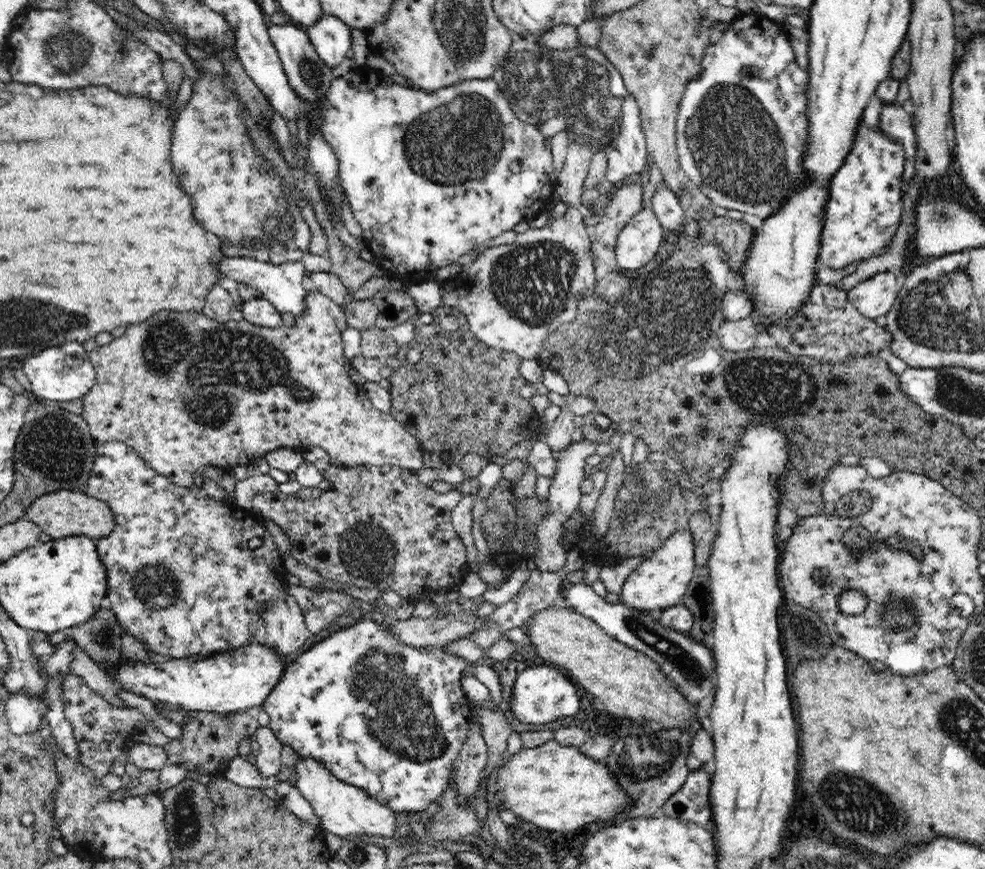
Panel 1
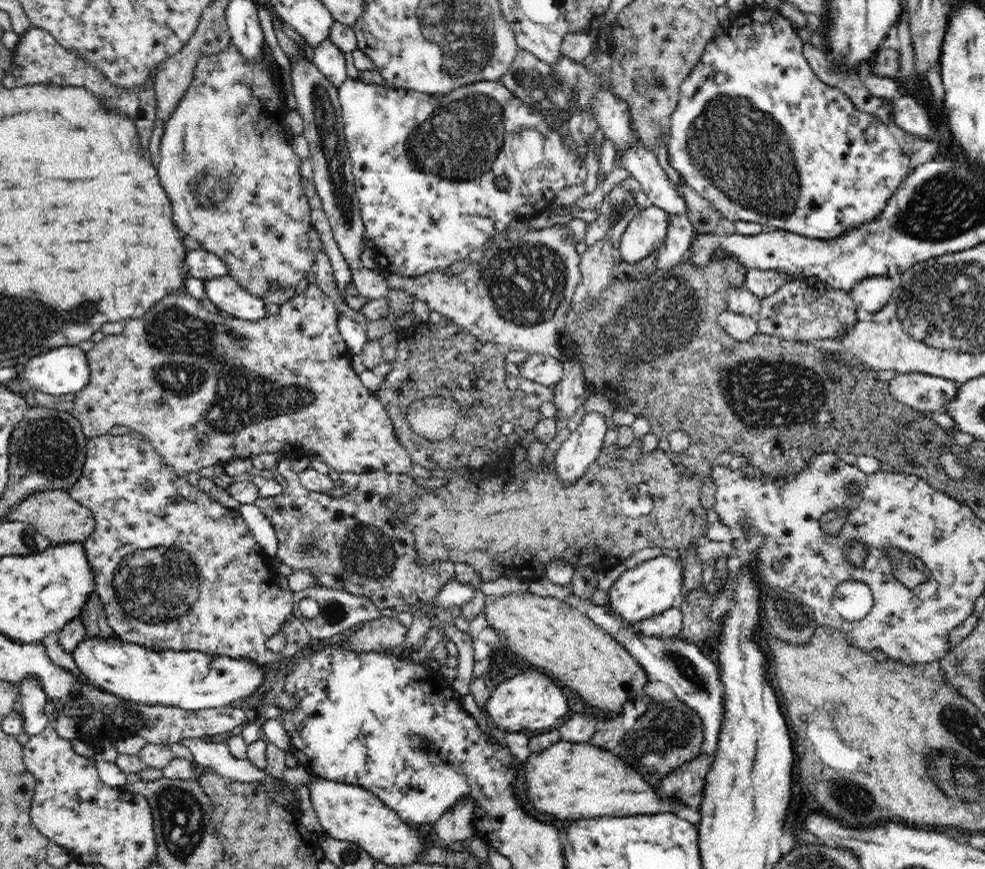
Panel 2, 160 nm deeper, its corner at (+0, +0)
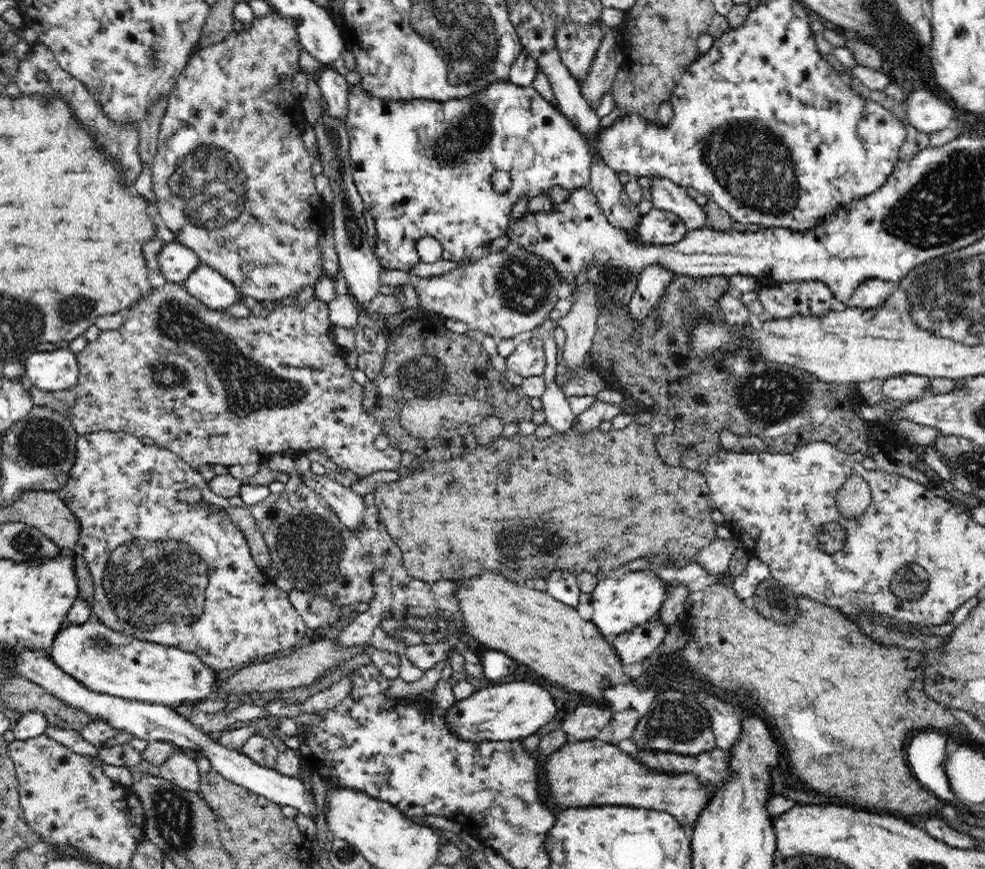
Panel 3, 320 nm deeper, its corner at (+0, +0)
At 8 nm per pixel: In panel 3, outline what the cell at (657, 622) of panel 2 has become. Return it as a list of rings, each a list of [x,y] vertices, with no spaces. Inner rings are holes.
[[[653,618],[644,624],[636,625],[632,630],[619,634],[612,645],[622,657],[624,664],[636,664],[656,652],[668,632],[666,621]]]

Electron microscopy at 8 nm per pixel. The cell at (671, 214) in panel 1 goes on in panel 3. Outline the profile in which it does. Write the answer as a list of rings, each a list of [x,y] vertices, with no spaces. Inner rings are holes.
[[[659,264],[646,266],[639,274],[638,284],[632,295],[630,315],[632,317],[638,317],[638,319],[645,317],[649,313],[649,310],[652,310],[658,301],[661,300],[661,294],[664,292],[666,286],[668,286],[669,281],[672,280],[673,274],[674,272],[667,268],[662,268]]]

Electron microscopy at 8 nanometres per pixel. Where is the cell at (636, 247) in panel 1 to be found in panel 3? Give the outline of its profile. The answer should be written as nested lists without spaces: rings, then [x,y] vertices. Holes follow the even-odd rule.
[[[652,208],[644,214],[637,225],[637,242],[653,245],[671,245],[680,242],[688,231],[676,214],[657,208]]]

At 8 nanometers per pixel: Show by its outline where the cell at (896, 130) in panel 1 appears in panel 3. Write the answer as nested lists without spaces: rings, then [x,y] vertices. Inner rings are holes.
[[[918,90],[910,94],[906,113],[910,127],[929,135],[952,127],[957,119],[952,106],[928,90]]]

